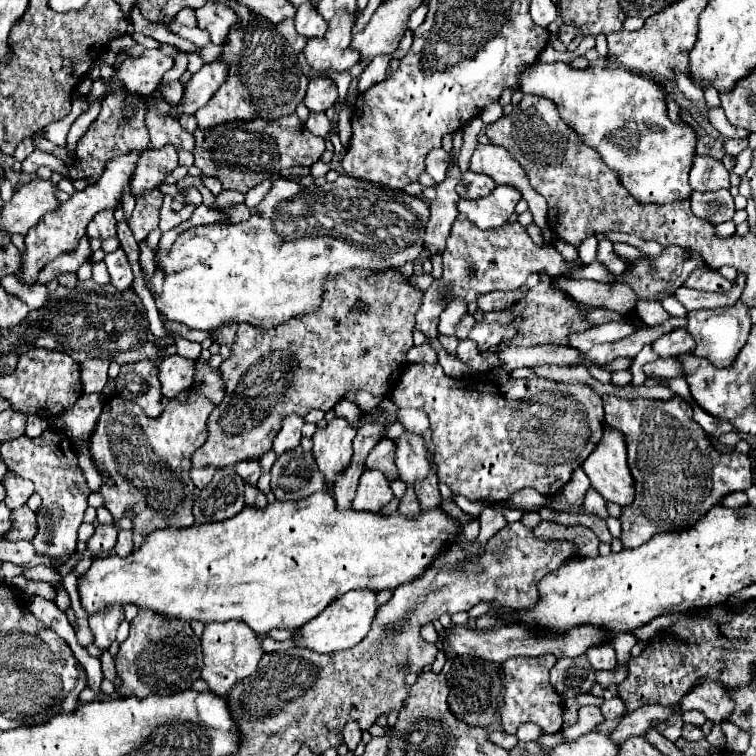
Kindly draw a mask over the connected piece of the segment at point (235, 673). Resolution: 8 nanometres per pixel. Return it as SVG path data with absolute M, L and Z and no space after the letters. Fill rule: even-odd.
M239 620L205 624L201 646L203 646L203 674L201 676L209 684L209 690L221 696L229 694L229 690L243 678L249 678L257 670L257 664L263 656L261 642L255 638L255 632L249 626L245 626L245 622L239 622Z

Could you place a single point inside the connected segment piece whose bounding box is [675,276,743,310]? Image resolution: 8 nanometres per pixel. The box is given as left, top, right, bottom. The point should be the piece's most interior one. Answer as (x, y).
(691, 299)

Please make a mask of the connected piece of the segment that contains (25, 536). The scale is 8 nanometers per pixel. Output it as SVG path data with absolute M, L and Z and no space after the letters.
M21 506L11 512L13 516L13 532L9 532L7 540L27 540L31 542L37 534L37 516L29 510L29 506Z

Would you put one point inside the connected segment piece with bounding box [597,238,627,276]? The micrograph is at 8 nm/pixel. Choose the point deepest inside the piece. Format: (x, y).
(605, 255)

